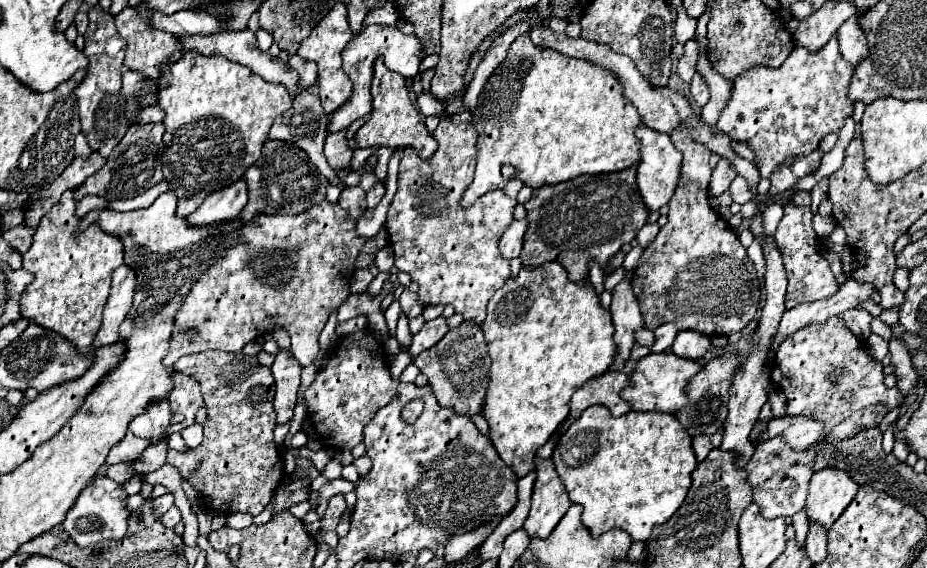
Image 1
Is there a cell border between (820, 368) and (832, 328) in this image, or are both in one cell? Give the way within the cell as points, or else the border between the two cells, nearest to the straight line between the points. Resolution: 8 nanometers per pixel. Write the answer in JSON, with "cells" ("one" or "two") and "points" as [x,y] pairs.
{"cells":"one","points":[[827,348]]}

